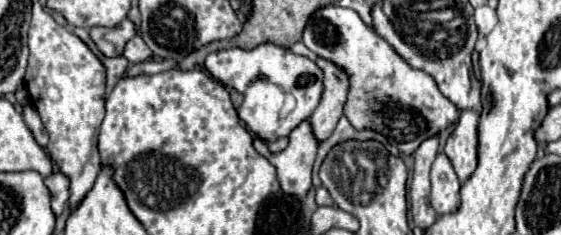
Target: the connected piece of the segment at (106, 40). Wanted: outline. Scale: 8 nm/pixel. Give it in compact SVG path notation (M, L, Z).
M124 19L116 27L96 27L96 29L90 29L92 41L98 45L98 49L106 57L122 55L126 41L130 41L134 35L136 35L136 29L134 29L134 23L130 19Z

